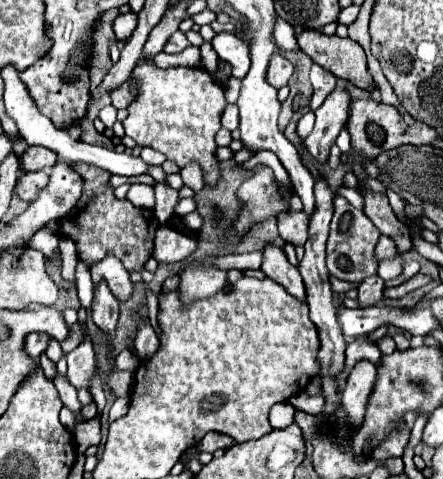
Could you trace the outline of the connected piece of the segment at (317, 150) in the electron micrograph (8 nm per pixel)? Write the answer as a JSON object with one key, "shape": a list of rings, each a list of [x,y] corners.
{"shape":[[[338,82],[336,90],[328,94],[324,104],[314,112],[316,126],[304,140],[304,146],[320,164],[328,160],[330,148],[344,128],[344,120],[348,120],[348,96],[344,82]]]}

